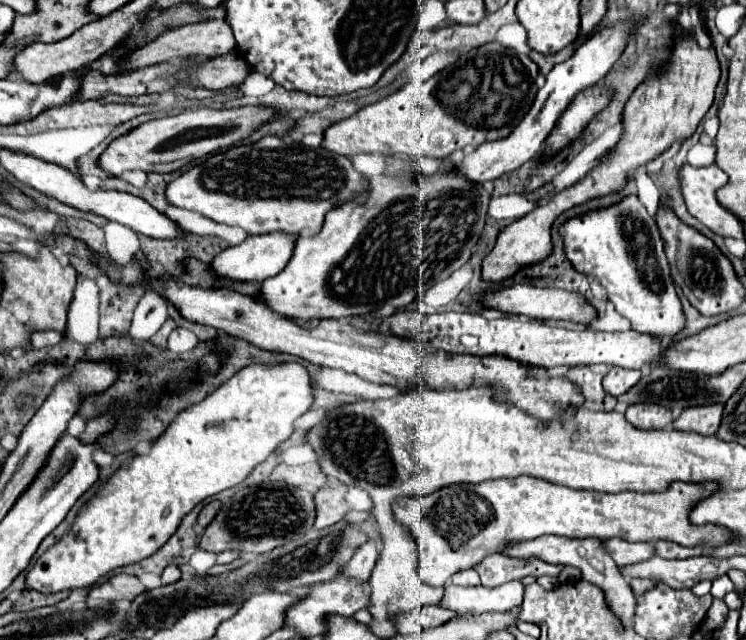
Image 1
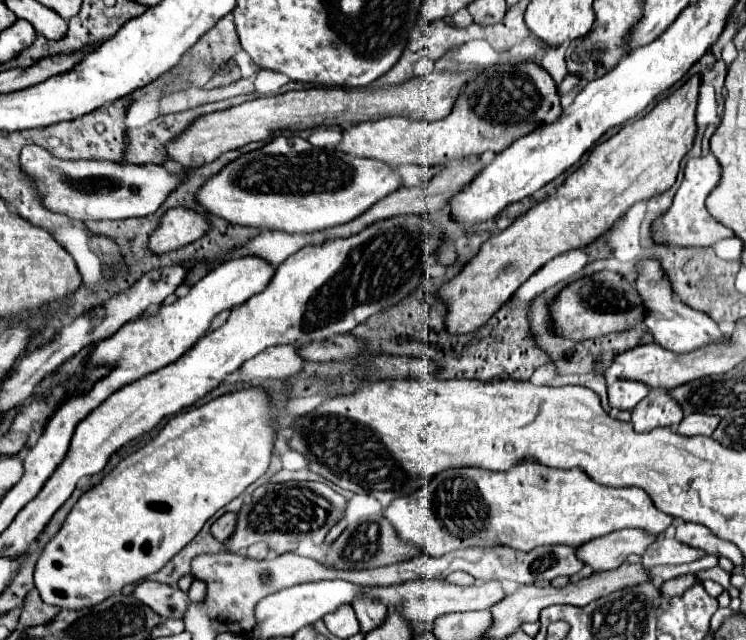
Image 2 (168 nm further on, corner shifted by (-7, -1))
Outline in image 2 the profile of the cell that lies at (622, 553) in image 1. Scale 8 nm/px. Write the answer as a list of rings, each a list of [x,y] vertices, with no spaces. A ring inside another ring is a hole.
[[[659,537],[651,547],[647,547],[643,555],[643,567],[655,567],[655,565],[679,565],[679,563],[691,563],[707,553],[689,545],[679,543],[675,537]]]

